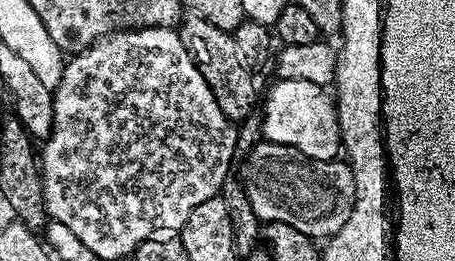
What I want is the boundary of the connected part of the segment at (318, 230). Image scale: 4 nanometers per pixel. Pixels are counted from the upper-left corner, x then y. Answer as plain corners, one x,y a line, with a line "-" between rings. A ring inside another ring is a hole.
264,139
241,162
240,184
250,206
262,223
290,225
313,239
337,235
354,211
357,183
354,172
343,160
316,161
304,157
294,146

